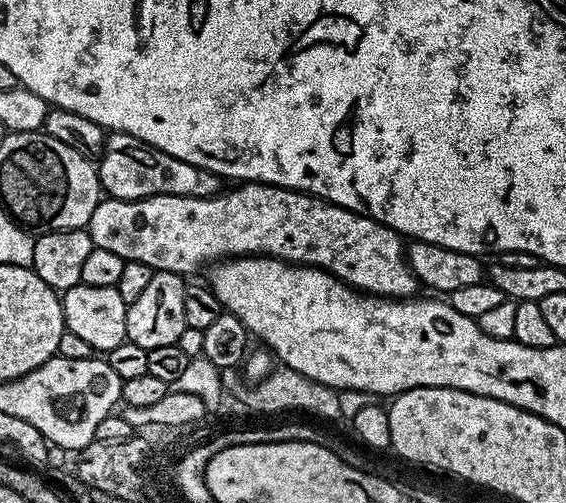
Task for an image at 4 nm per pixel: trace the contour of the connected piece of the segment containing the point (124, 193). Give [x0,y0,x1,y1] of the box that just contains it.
[97,132,221,200]

